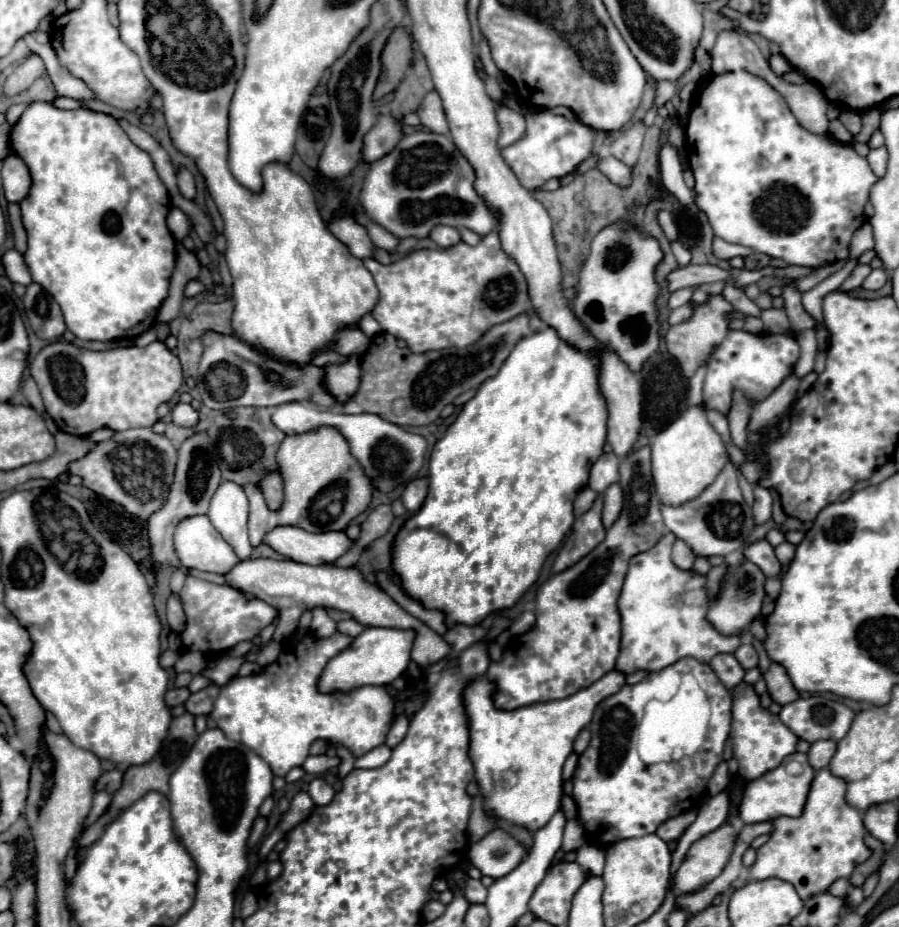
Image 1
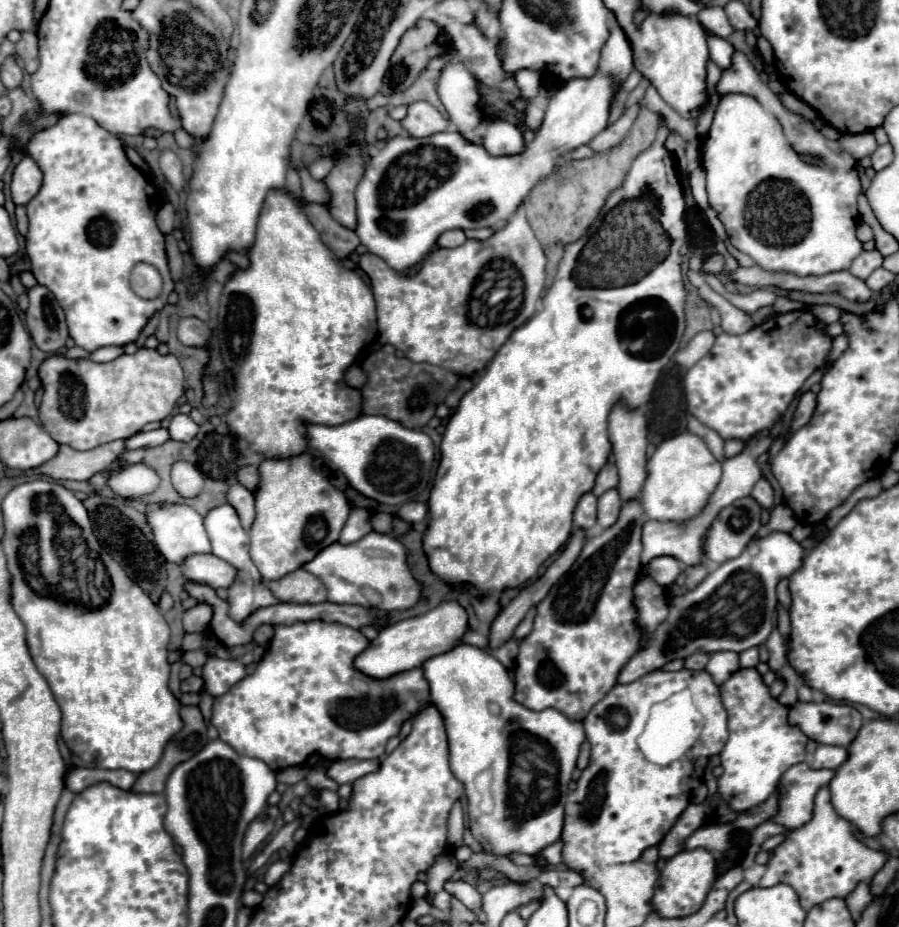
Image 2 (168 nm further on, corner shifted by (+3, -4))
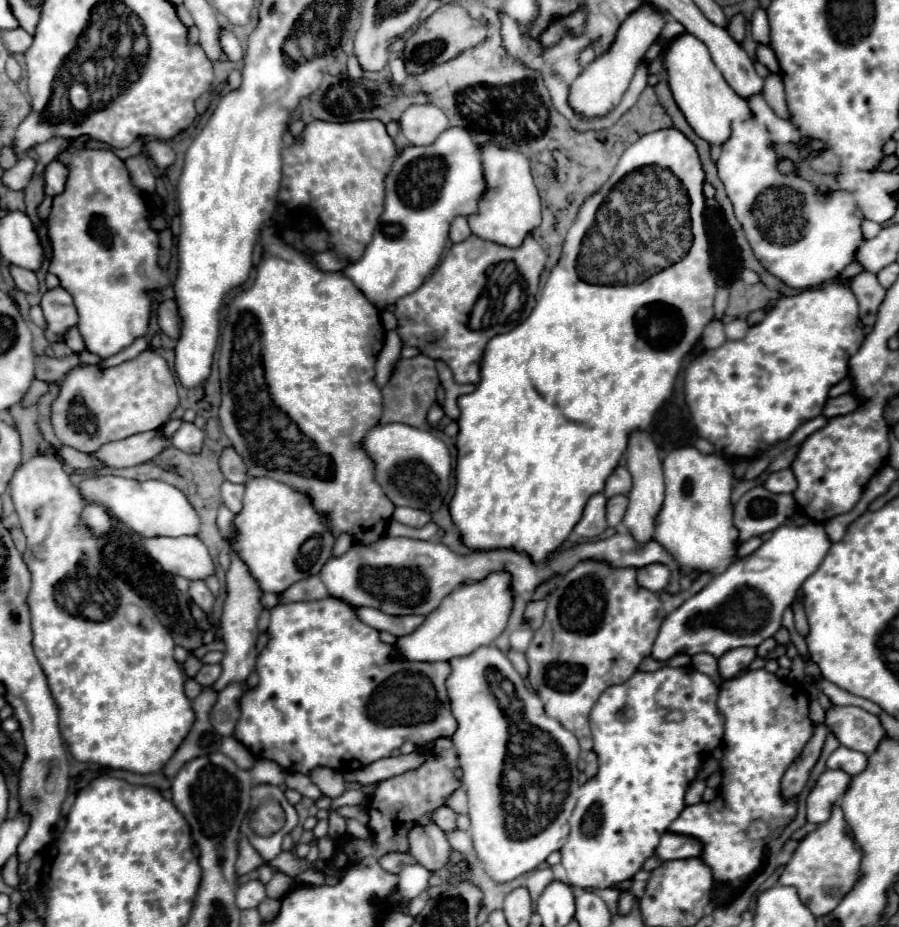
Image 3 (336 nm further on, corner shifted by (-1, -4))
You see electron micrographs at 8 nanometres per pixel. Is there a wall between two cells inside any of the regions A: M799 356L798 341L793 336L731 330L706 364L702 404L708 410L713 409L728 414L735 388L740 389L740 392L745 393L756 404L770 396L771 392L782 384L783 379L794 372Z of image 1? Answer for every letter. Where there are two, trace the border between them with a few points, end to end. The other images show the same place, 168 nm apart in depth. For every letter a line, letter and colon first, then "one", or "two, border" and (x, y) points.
A: one

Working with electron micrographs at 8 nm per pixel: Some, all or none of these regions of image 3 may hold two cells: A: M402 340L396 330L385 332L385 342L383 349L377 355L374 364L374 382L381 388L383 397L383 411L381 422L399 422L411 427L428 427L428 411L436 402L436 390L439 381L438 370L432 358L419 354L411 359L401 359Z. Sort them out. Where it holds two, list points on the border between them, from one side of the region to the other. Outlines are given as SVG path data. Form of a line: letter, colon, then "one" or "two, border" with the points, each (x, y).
A: two, border (399, 357), (392, 367), (390, 376), (381, 388)

